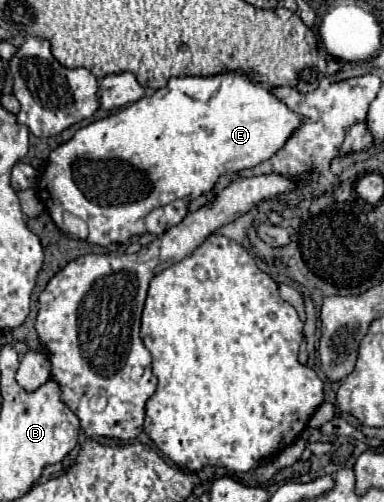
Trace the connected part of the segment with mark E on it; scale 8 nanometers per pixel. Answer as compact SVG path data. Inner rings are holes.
M229 71L215 77L173 77L165 89L81 127L67 143L53 149L39 181L39 195L59 229L63 229L63 211L83 219L89 225L87 243L125 243L137 233L163 235L187 215L191 201L185 197L191 195L195 199L211 191L221 173L231 175L267 161L299 125L301 117L297 113L273 97L269 89L249 81L243 71Z

